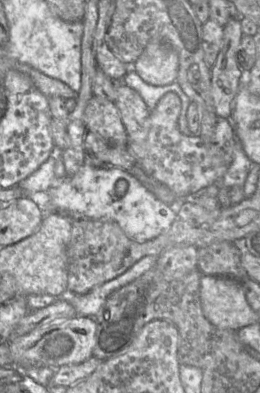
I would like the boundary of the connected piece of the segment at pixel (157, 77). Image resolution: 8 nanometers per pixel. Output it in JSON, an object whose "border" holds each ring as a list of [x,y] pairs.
{"border":[[[151,41],[133,64],[133,69],[146,83],[164,86],[176,81],[178,66],[178,54],[173,48]]]}

